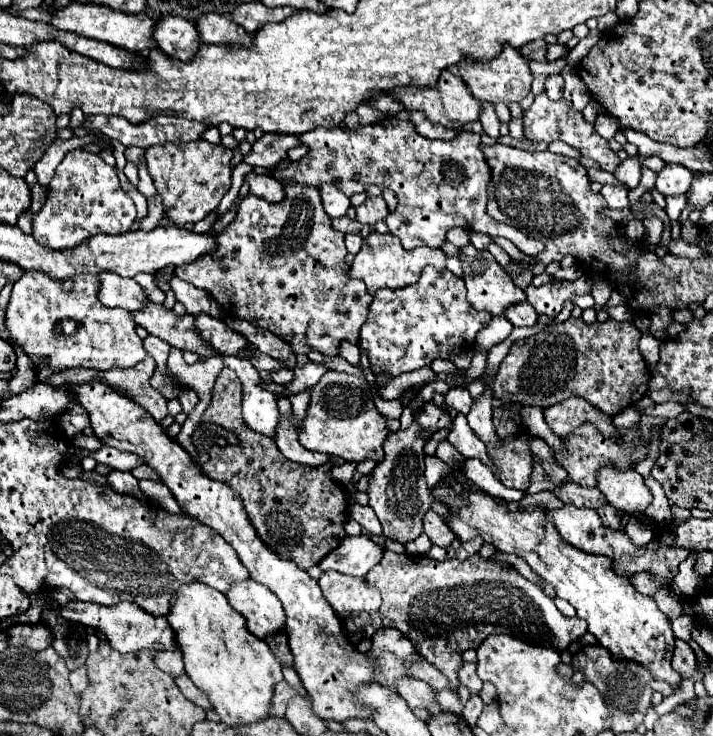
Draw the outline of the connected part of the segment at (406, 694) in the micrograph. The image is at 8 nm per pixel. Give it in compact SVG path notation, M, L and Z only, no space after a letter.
M401 677L397 683L397 693L407 701L411 709L415 707L427 709L431 703L437 703L435 691L427 683L413 677Z

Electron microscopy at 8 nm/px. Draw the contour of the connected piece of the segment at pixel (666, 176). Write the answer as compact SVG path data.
M669 163L663 167L663 171L657 175L657 191L665 197L669 195L683 195L687 193L687 187L691 187L693 173L681 165Z

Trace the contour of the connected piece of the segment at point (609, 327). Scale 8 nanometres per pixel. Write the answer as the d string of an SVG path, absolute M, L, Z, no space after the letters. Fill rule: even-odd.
M569 317L559 325L549 325L547 329L539 331L533 337L515 341L513 347L509 349L509 355L501 361L499 375L495 377L491 387L497 399L511 401L517 405L537 405L541 409L547 409L555 403L561 403L563 399L577 395L587 399L599 411L605 411L607 415L613 417L647 395L649 367L643 355L639 353L639 339L641 339L641 331L631 321L619 323L609 317L605 323L595 321L587 325L583 319Z

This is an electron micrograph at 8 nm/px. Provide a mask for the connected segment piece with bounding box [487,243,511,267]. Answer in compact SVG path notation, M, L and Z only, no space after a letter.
M489 243L489 245L487 245L487 251L495 257L495 261L497 261L501 267L507 267L507 265L511 263L511 257L509 257L497 243Z

